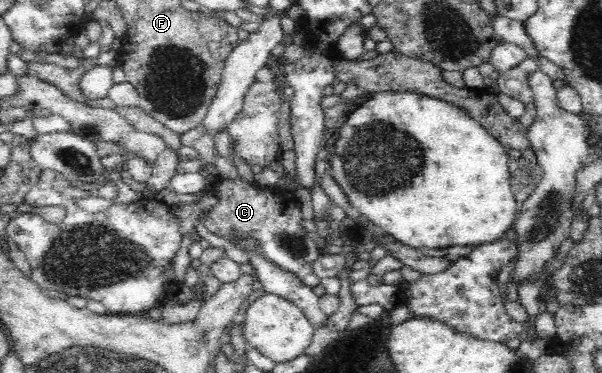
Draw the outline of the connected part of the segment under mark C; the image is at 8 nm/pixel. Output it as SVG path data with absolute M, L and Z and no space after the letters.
M239 176L235 180L220 179L211 191L217 195L217 206L204 218L204 225L213 234L230 240L251 235L259 241L255 251L272 264L297 275L307 286L320 284L312 265L324 251L301 226L303 218L295 191L260 187L258 183L248 183Z

